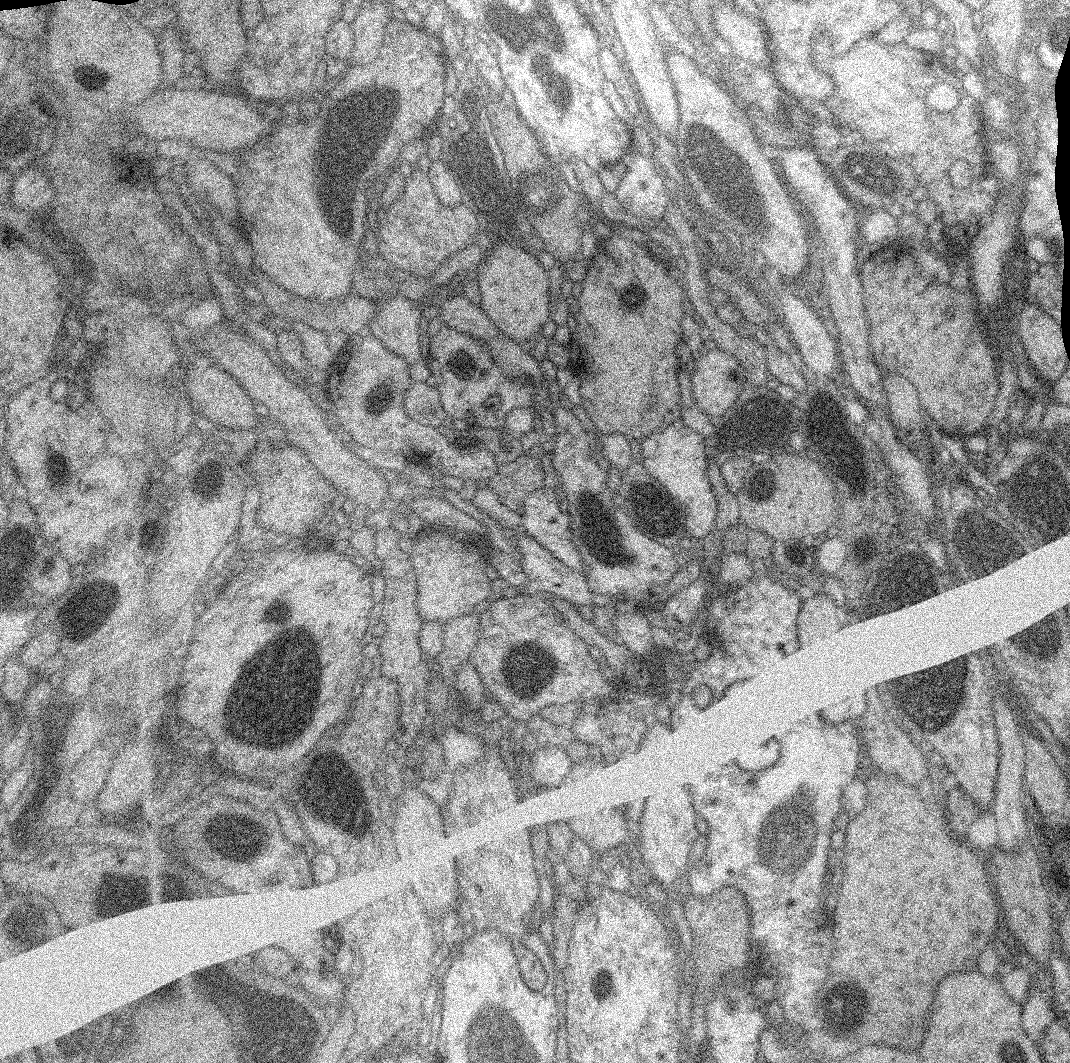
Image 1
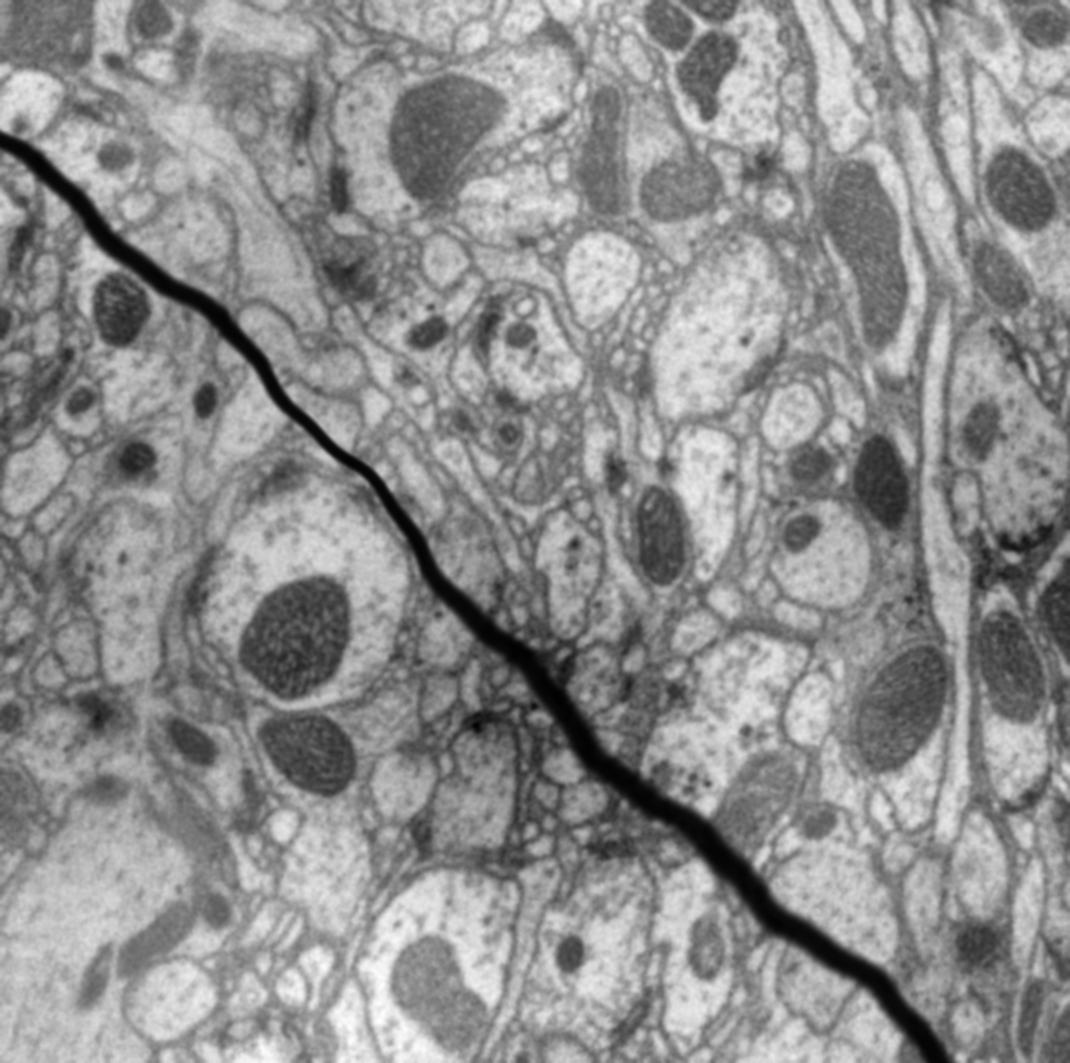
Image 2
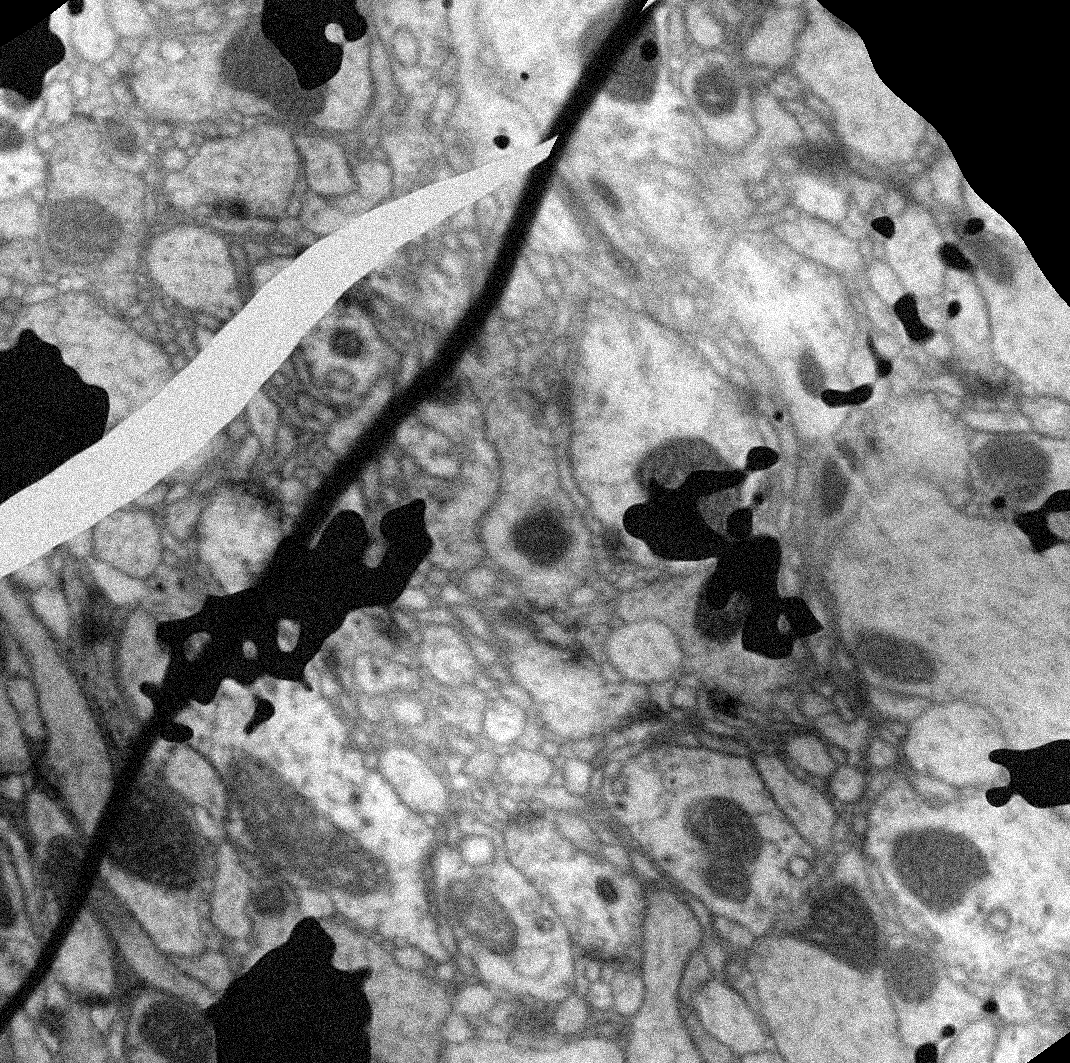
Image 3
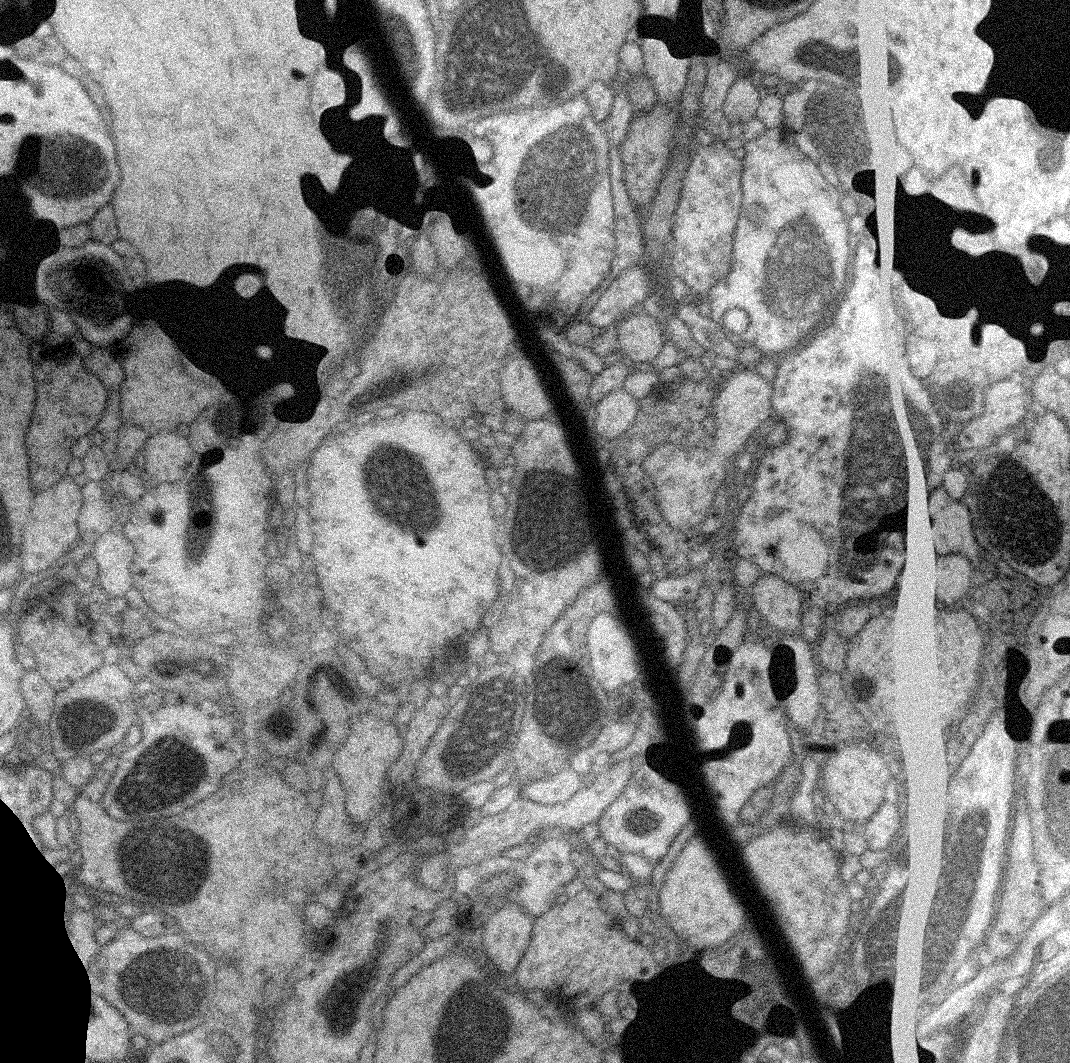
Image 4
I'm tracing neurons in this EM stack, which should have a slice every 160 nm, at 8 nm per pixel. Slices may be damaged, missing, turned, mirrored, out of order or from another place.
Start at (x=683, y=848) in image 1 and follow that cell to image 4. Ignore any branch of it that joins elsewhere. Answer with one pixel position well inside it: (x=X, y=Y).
(x=685, y=481)

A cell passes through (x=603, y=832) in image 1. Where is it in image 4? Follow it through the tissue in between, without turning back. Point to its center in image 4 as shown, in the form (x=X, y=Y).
(x=640, y=335)

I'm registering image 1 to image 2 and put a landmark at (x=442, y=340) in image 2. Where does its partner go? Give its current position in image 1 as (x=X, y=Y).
(x=399, y=383)

